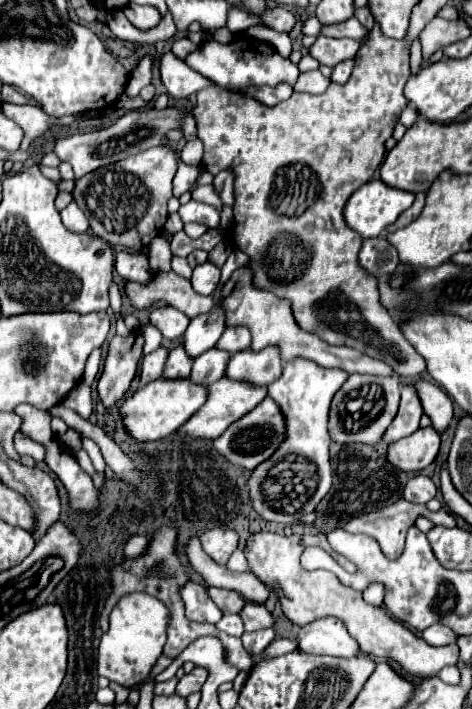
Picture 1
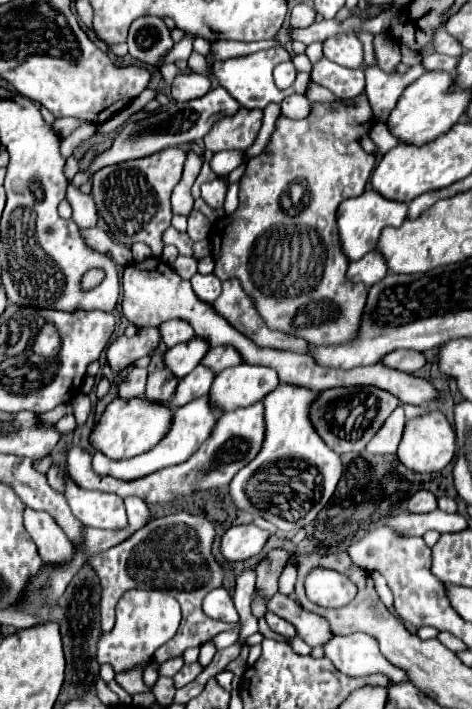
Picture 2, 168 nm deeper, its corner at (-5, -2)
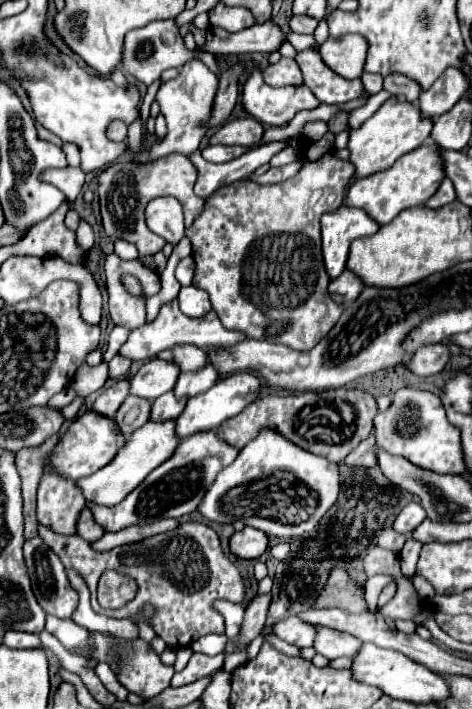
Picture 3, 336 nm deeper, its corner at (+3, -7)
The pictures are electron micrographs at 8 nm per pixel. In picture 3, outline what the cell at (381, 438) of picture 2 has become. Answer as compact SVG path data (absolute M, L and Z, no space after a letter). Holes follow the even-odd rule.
M370 435L366 441L362 441L356 449L350 451L350 455L344 459L346 465L356 465L356 467L372 467L378 463L378 457L374 455L376 451L376 439Z

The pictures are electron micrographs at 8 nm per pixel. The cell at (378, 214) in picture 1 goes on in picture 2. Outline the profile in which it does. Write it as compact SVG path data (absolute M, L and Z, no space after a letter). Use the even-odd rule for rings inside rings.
M364 190L364 194L356 196L356 198L348 198L338 206L336 212L336 222L338 222L338 236L340 236L340 250L342 254L350 260L356 262L360 260L364 254L374 250L374 242L378 242L378 234L382 228L392 226L398 228L402 222L406 220L406 204L400 202L392 202L382 198L378 192L374 190Z

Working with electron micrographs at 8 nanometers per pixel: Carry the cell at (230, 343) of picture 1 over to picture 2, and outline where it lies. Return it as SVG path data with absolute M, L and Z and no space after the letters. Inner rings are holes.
M218 346L218 350L208 350L200 364L202 366L208 366L210 370L214 370L218 374L218 372L222 372L226 368L232 368L232 366L242 364L242 358L238 358L238 354L234 354L234 350Z

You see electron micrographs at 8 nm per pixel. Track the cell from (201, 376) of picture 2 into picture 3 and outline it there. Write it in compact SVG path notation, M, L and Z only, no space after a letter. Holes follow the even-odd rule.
M168 391L166 395L162 395L162 399L154 399L152 401L152 421L168 421L168 419L176 419L182 413L182 407L186 407L186 403L178 403L178 399L174 399L174 391Z

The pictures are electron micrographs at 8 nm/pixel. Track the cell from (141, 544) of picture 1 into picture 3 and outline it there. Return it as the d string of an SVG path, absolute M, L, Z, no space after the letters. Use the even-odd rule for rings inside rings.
M90 509L82 511L80 519L78 519L78 531L76 531L80 537L84 537L86 541L96 541L104 535L102 527L98 527L98 523L94 523L94 517L90 513Z

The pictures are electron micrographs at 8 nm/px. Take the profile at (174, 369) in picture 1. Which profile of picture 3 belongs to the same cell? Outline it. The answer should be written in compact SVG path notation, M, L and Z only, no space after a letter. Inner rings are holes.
M130 395L122 403L122 407L114 415L114 419L120 425L122 433L132 435L138 427L142 427L150 419L150 401L134 399L134 395Z

